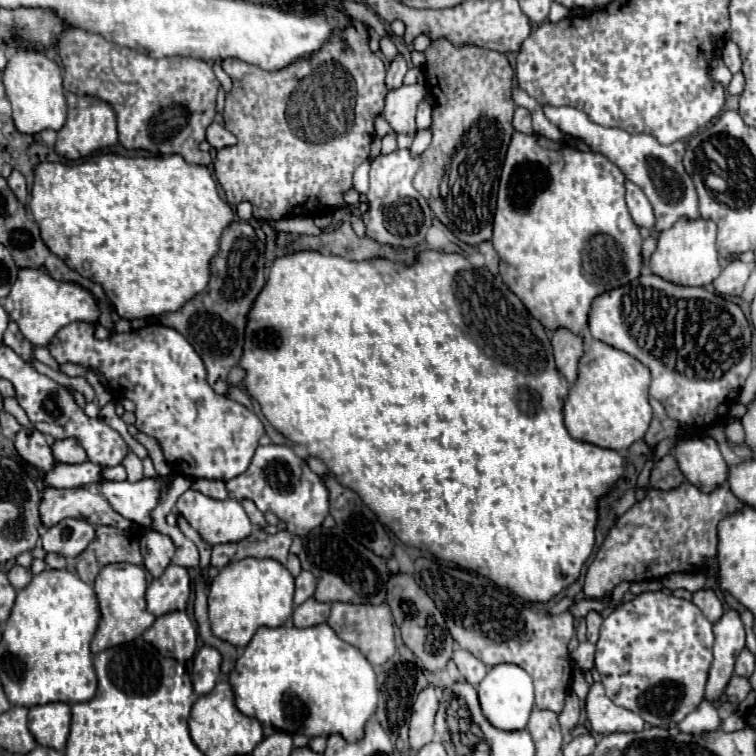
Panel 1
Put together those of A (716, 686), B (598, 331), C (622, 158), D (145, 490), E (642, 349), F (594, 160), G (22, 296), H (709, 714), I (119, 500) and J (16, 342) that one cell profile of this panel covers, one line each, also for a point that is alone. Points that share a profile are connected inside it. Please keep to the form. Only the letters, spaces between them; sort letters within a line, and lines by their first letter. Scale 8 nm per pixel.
A
B E
C
D I
F
G
H
J

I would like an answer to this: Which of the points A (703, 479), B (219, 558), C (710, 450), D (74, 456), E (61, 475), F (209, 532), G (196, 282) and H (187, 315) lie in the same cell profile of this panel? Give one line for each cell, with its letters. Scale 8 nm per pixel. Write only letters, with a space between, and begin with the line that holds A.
A C
B
D
E
F
G
H

